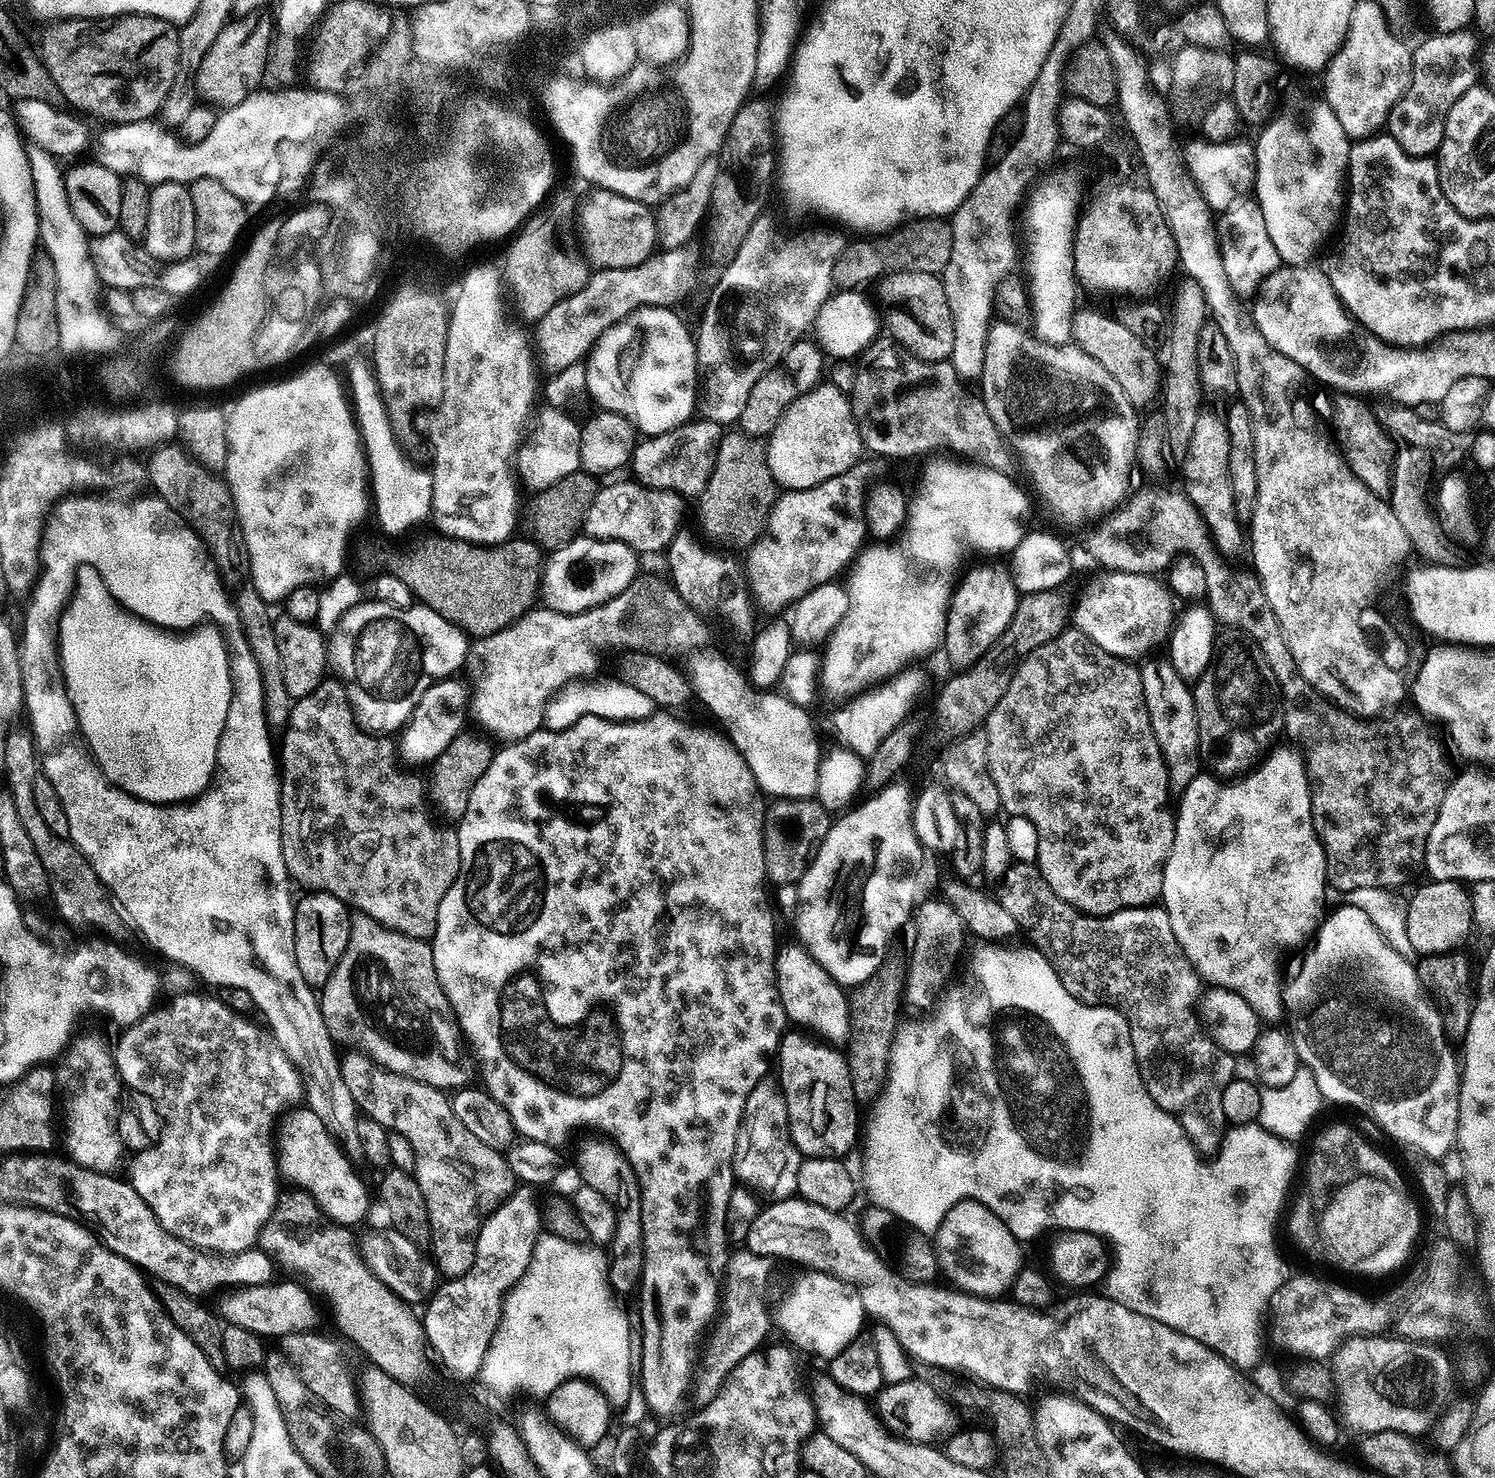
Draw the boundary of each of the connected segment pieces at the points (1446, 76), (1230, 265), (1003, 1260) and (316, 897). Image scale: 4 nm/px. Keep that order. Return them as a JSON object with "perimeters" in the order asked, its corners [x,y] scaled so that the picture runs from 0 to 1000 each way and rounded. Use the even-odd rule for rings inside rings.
{"perimeters":[[[[979,20],[975,22],[961,22],[955,24],[950,30],[946,30],[944,32],[944,55],[942,59],[942,61],[939,66],[935,68],[931,73],[931,76],[928,78],[928,83],[927,85],[928,91],[932,93],[932,96],[935,96],[935,99],[938,99],[938,101],[940,101],[940,104],[944,106],[952,106],[953,107],[958,107],[963,102],[963,97],[966,93],[966,89],[967,88],[967,80],[969,79],[969,75],[970,72],[973,72],[973,69],[975,69],[975,66],[978,66],[978,64],[981,64],[981,61],[988,59],[989,57],[989,30],[987,32],[987,24],[988,22],[985,20]]],[[[830,134],[826,138],[823,138],[819,143],[815,144],[813,158],[816,160],[817,180],[820,183],[820,188],[825,198],[827,201],[829,200],[839,201],[846,188],[858,181],[855,169],[852,169],[852,164],[849,164],[847,147],[844,147],[842,138],[837,134]]],[[[653,812],[641,813],[630,824],[625,835],[626,855],[636,871],[647,874],[648,877],[669,878],[676,872],[682,861],[683,840],[662,817]]],[[[206,604],[197,610],[198,620],[197,621],[197,648],[199,651],[199,656],[202,656],[202,662],[209,667],[215,667],[221,662],[223,654],[226,654],[226,648],[231,643],[231,637],[234,635],[235,623],[234,615],[223,605],[217,604]]]]}

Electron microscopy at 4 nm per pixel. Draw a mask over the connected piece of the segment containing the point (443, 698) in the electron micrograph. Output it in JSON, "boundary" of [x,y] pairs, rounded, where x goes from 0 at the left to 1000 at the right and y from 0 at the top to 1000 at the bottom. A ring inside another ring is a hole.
{"boundary":[[[308,459],[292,460],[282,470],[280,478],[276,481],[276,485],[270,491],[266,498],[266,512],[271,518],[288,518],[301,505],[304,498],[311,495],[310,486],[314,484],[314,465]]]}

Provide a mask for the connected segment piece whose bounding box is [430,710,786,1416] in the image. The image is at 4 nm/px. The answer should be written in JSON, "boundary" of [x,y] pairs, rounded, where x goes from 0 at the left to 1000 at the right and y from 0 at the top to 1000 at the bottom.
{"boundary":[[[439,480],[429,487],[406,487],[405,485],[391,484],[387,486],[380,493],[375,495],[362,494],[355,496],[352,499],[343,501],[338,503],[337,506],[330,511],[328,518],[322,526],[317,532],[314,537],[314,543],[312,543],[312,551],[306,555],[306,563],[304,567],[306,570],[308,576],[308,588],[306,594],[298,602],[298,608],[296,608],[296,613],[293,613],[293,624],[292,631],[289,633],[288,640],[290,645],[290,656],[293,656],[293,664],[298,673],[298,675],[302,681],[302,687],[309,699],[310,703],[316,708],[316,712],[318,714],[318,717],[321,719],[321,728],[322,735],[332,745],[337,749],[338,754],[341,754],[342,763],[346,767],[348,766],[351,772],[357,773],[375,775],[377,771],[377,768],[382,763],[393,763],[391,765],[398,765],[409,771],[415,777],[418,783],[421,786],[424,794],[427,797],[428,803],[428,813],[429,813],[429,843],[431,844],[431,859],[428,865],[427,878],[428,877],[428,896],[431,902],[429,903],[429,920],[429,928],[427,930],[427,938],[431,942],[431,949],[434,956],[439,955],[441,958],[447,958],[455,950],[455,944],[458,942],[458,938],[460,936],[460,932],[463,928],[462,924],[466,912],[466,905],[468,901],[476,895],[476,889],[480,880],[483,877],[483,871],[480,868],[480,863],[476,861],[478,855],[484,856],[486,853],[486,848],[488,844],[487,833],[483,829],[485,827],[487,821],[487,812],[490,810],[491,803],[491,796],[490,795],[490,783],[491,782],[491,775],[494,770],[495,760],[498,756],[498,749],[499,743],[502,743],[502,737],[507,735],[507,732],[514,727],[514,717],[520,714],[522,705],[524,703],[526,698],[526,688],[524,681],[520,673],[519,666],[519,622],[516,620],[516,614],[514,612],[514,601],[511,592],[511,550],[512,549],[512,541],[506,530],[504,524],[502,524],[502,518],[496,513],[496,510],[490,504],[489,501],[484,497],[484,495],[476,493],[468,493],[466,490],[460,490],[458,487],[454,487],[454,484],[447,480]]]}

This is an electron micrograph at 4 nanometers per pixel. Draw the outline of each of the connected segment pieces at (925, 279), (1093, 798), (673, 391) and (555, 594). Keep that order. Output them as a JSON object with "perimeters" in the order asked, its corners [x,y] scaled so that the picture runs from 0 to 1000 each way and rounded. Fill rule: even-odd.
{"perimeters":[[[[597,184],[588,190],[586,196],[586,200],[589,202],[587,208],[590,212],[591,221],[591,219],[594,221],[593,227],[597,228],[599,233],[617,244],[633,244],[636,242],[638,237],[638,215],[635,210],[634,197],[631,196],[631,190],[627,185]]],[[[718,424],[709,428],[704,433],[694,437],[685,447],[680,449],[680,455],[676,460],[673,470],[670,474],[662,480],[657,490],[660,497],[660,513],[662,526],[665,526],[665,532],[668,532],[669,546],[674,552],[689,553],[692,556],[692,562],[694,562],[694,578],[692,585],[697,594],[716,613],[728,620],[742,620],[754,614],[767,614],[773,612],[777,608],[779,584],[783,578],[783,572],[785,570],[787,553],[785,547],[781,547],[781,522],[777,513],[777,507],[772,499],[772,494],[769,491],[769,483],[767,480],[765,468],[763,461],[763,453],[759,449],[750,447],[748,444],[737,440],[726,429],[724,429]]],[[[427,208],[424,210],[420,214],[416,215],[413,219],[409,219],[401,227],[399,231],[396,237],[392,242],[391,258],[392,265],[399,271],[401,275],[405,279],[413,279],[414,281],[419,282],[422,286],[426,293],[430,294],[431,296],[439,295],[440,294],[445,294],[448,291],[451,291],[454,288],[460,287],[464,283],[464,279],[467,276],[467,247],[466,245],[466,231],[464,225],[460,225],[460,222],[458,220],[456,214],[449,208]]],[[[389,361],[367,376],[369,377],[367,379],[366,377],[363,382],[361,403],[363,411],[379,417],[385,417],[408,407],[408,405],[421,397],[427,389],[427,374],[413,365],[399,365],[397,363]]]]}

